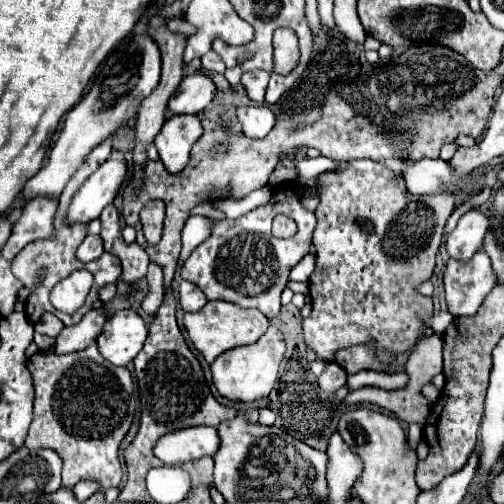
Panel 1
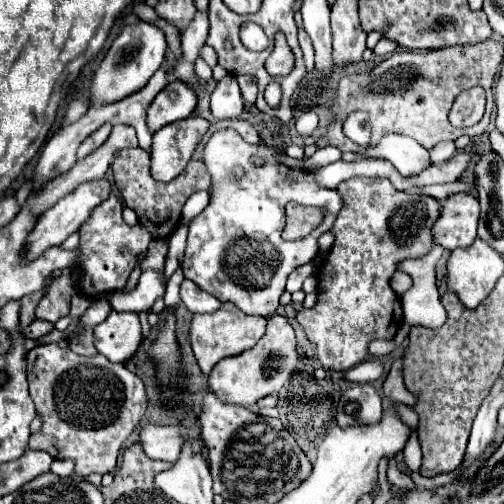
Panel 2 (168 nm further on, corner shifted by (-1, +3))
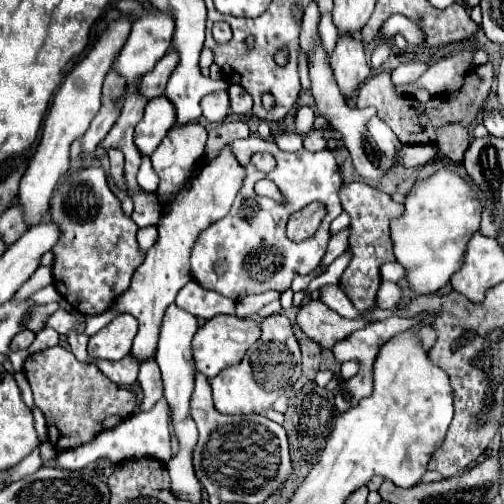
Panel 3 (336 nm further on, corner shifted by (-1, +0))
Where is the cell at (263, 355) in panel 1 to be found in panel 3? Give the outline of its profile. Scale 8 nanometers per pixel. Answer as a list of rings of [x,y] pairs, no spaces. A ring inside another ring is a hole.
[[[270,315],[262,321],[262,337],[248,349],[244,359],[232,367],[226,367],[216,375],[212,383],[214,407],[224,415],[248,415],[264,413],[272,403],[290,389],[302,373],[300,347],[294,337],[292,323],[286,315]]]

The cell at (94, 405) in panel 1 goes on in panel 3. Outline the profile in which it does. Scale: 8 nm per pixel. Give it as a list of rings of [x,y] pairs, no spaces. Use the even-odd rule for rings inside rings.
[[[60,345],[28,355],[24,375],[30,381],[34,403],[46,417],[48,441],[56,451],[68,451],[92,441],[98,433],[116,427],[138,409],[134,389],[112,383],[96,365],[78,361],[72,351]]]

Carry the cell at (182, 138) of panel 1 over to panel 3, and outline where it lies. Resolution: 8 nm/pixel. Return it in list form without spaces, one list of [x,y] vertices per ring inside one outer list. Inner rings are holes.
[[[186,123],[186,125],[176,125],[168,131],[168,135],[162,139],[158,149],[150,155],[152,157],[152,167],[160,177],[158,185],[158,195],[164,199],[164,203],[172,201],[174,195],[180,191],[180,187],[190,179],[190,175],[196,169],[196,163],[200,161],[200,155],[204,155],[204,145],[206,145],[206,127],[200,123]]]

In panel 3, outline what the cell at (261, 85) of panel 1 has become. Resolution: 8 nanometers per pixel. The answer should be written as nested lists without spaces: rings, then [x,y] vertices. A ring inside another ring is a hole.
[[[230,85],[228,93],[230,93],[230,103],[232,103],[232,113],[242,115],[242,113],[252,111],[252,97],[244,91],[244,87]]]

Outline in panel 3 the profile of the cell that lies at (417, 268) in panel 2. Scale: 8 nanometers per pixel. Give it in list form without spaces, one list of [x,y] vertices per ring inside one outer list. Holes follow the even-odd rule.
[[[386,263],[380,268],[380,275],[382,281],[400,281],[404,279],[404,275],[406,275],[406,271],[404,271],[404,267],[400,265],[400,263]]]

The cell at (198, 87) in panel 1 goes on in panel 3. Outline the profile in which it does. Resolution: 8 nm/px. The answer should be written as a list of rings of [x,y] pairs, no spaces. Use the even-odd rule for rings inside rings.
[[[162,95],[160,99],[152,99],[146,105],[142,121],[136,125],[134,141],[142,155],[152,155],[152,151],[160,145],[164,135],[176,125],[176,107],[172,101]]]

